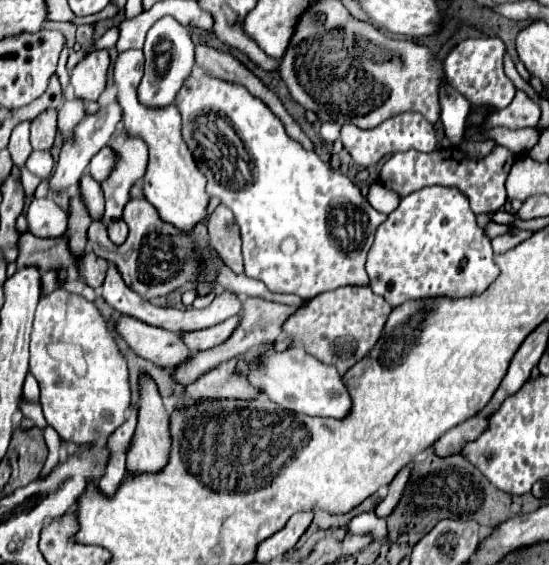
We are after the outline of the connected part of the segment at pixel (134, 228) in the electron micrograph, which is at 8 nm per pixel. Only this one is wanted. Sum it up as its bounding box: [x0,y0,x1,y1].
[92,199,208,299]

